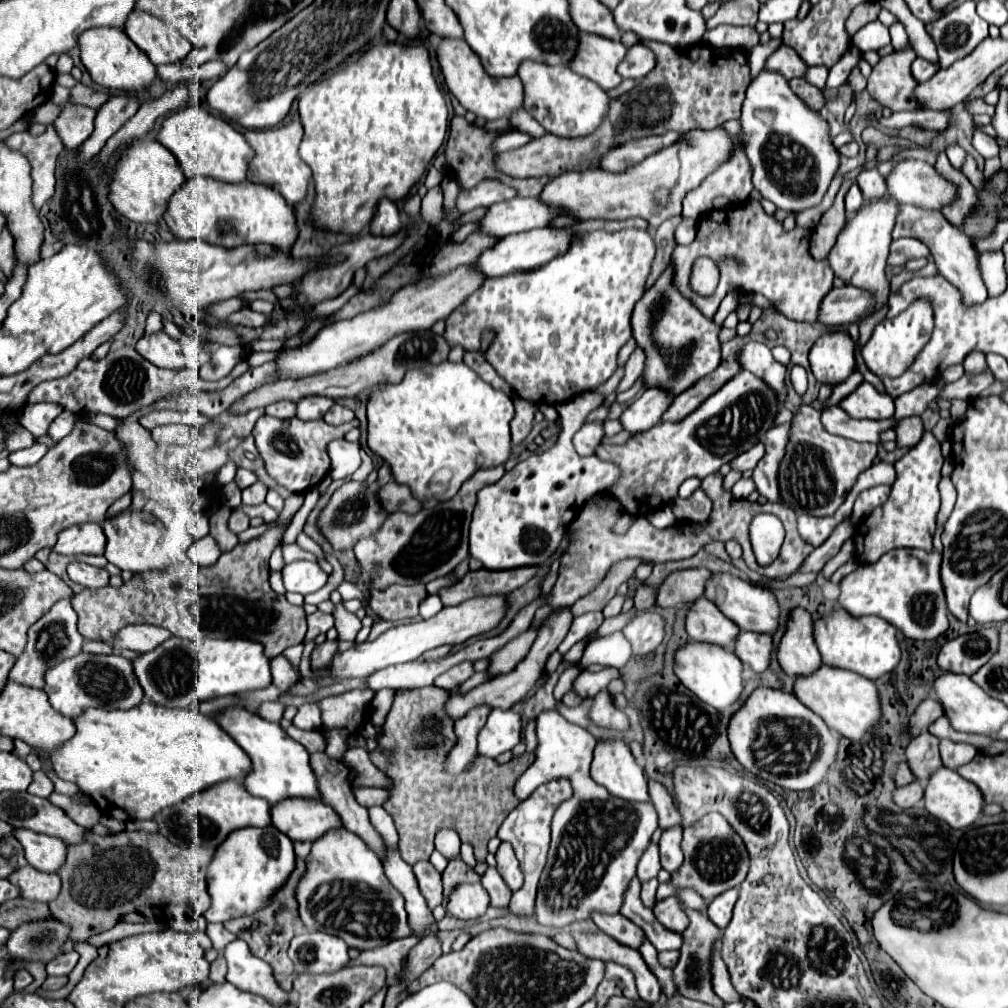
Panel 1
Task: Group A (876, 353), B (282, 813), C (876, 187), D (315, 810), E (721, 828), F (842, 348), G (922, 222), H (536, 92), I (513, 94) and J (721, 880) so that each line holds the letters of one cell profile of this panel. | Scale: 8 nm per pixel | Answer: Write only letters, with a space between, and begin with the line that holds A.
A
B D
C
E J
F
G
H
I

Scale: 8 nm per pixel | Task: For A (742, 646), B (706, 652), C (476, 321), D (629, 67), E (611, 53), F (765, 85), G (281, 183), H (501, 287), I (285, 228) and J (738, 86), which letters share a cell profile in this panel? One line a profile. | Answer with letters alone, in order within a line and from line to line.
A
B
C H
D
E
F
G
I
J

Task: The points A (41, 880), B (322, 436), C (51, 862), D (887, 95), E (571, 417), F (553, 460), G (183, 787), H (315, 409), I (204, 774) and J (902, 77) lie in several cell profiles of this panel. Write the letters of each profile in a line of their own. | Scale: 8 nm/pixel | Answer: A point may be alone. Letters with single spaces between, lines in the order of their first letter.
A
B
C
D J
E F
G I
H

